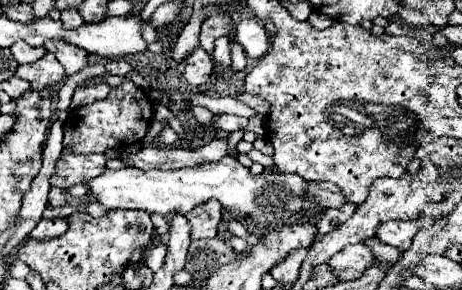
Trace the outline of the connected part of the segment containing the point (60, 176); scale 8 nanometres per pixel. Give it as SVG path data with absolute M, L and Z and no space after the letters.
M62 155L52 175L52 185L68 189L72 185L92 181L106 171L106 161L106 155Z

